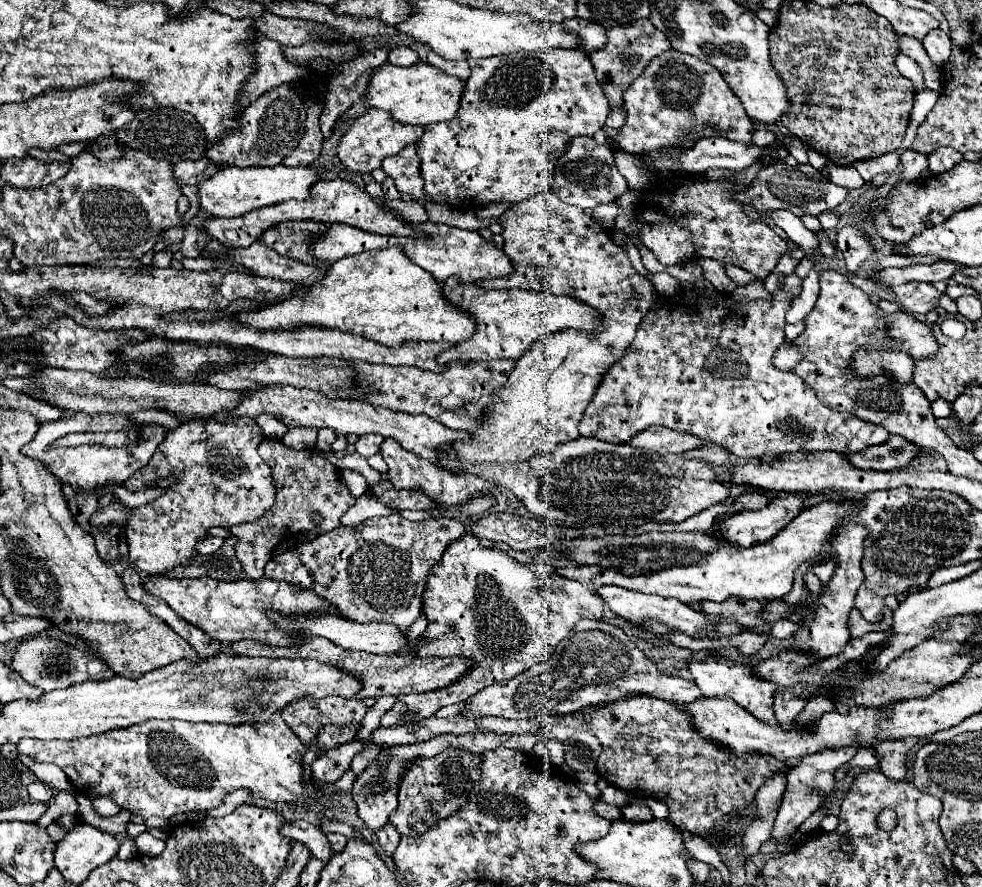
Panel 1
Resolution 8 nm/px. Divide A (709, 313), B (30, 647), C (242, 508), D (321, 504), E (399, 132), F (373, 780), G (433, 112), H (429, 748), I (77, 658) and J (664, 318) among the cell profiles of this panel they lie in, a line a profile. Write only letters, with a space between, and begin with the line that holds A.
A J
B I
C
D
E
F H
G

